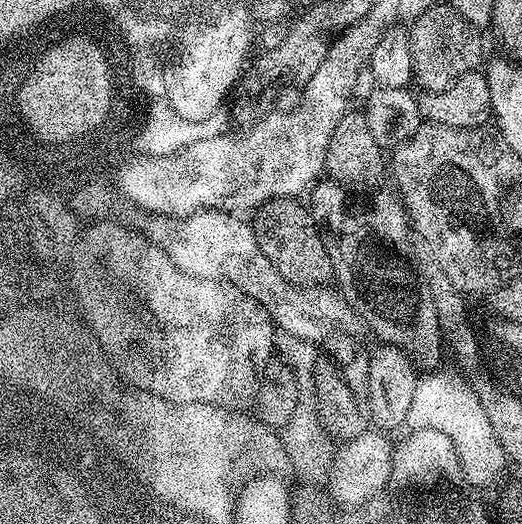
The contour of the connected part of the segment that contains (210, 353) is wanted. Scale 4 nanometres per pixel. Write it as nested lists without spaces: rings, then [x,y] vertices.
[[[96,221],[93,227],[88,227],[79,232],[78,238],[75,240],[74,248],[76,252],[72,255],[72,287],[76,290],[76,299],[80,302],[80,307],[84,310],[83,322],[86,324],[87,330],[91,331],[96,339],[100,342],[100,348],[104,350],[104,354],[108,356],[113,367],[116,368],[121,379],[128,384],[129,387],[137,387],[146,393],[154,393],[154,397],[162,397],[162,401],[170,401],[171,403],[209,403],[215,407],[229,407],[232,411],[247,412],[249,408],[255,404],[256,394],[258,393],[258,385],[262,373],[266,369],[266,365],[274,358],[274,324],[272,318],[268,315],[268,310],[258,301],[254,301],[254,297],[246,297],[246,293],[242,293],[242,289],[238,289],[229,283],[220,283],[216,279],[199,279],[198,277],[190,277],[190,273],[182,273],[182,269],[178,269],[178,265],[174,265],[174,261],[170,261],[170,257],[162,248],[156,244],[147,234],[139,235],[132,227],[127,227],[124,223],[104,223],[108,221]]]

